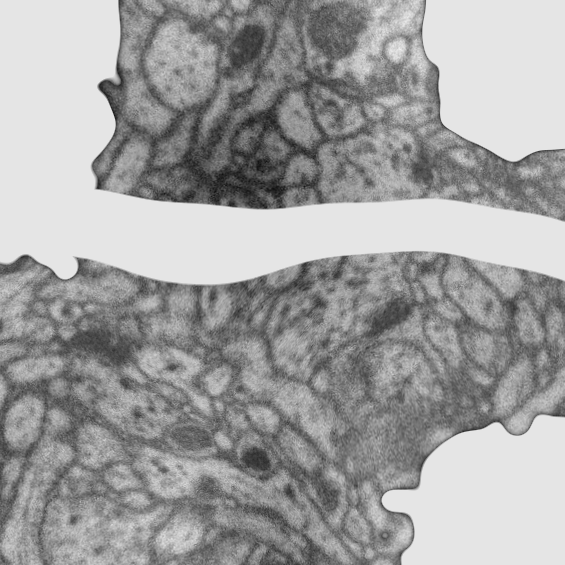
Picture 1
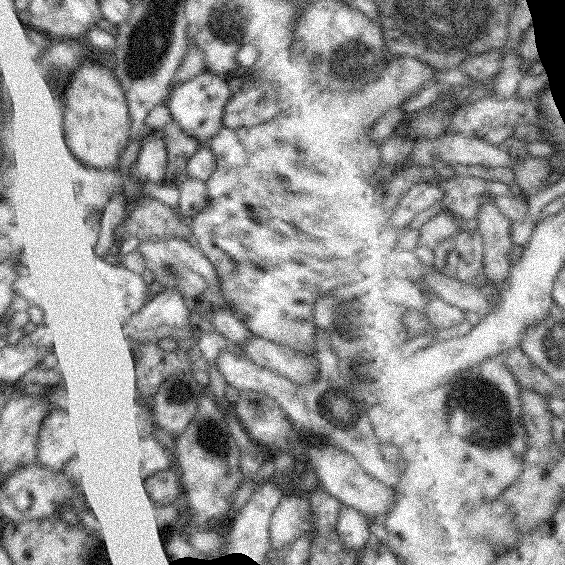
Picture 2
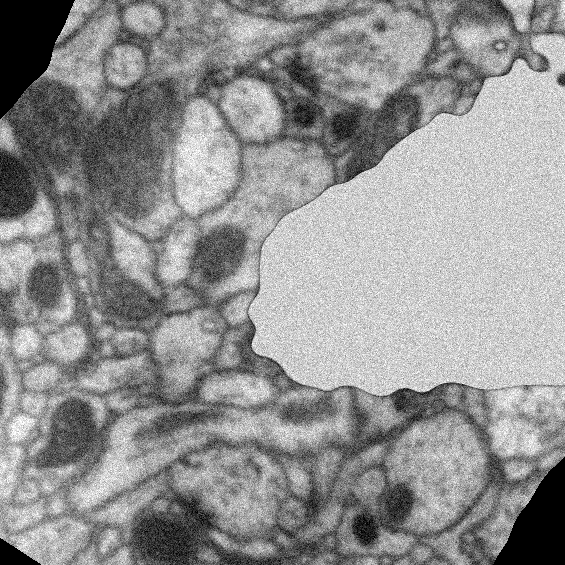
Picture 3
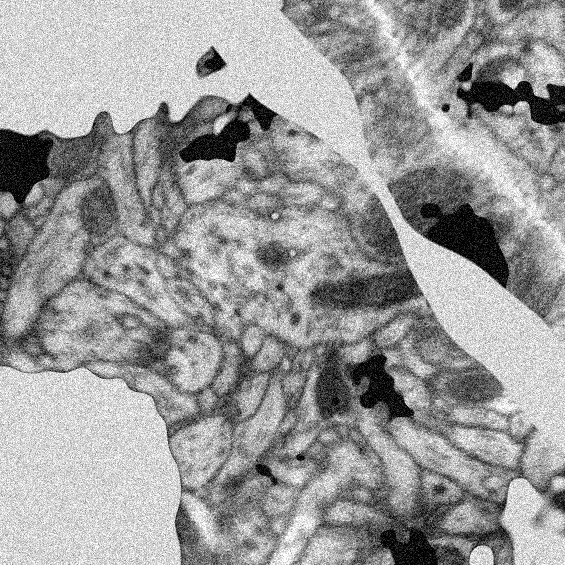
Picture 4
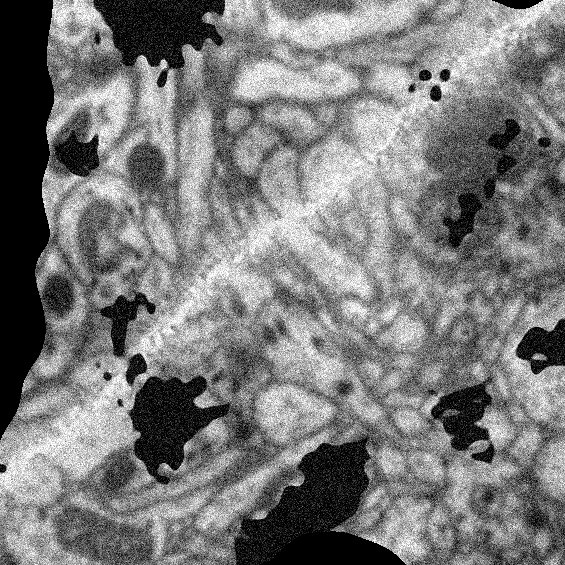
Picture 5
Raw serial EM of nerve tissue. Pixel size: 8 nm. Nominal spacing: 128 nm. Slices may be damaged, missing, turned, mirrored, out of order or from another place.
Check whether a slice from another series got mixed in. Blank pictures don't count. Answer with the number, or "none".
3

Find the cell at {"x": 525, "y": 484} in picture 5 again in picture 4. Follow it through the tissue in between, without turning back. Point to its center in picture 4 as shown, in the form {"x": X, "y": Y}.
{"x": 123, "y": 266}

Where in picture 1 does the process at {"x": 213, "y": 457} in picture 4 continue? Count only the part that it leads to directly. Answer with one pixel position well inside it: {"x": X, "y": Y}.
{"x": 181, "y": 65}

